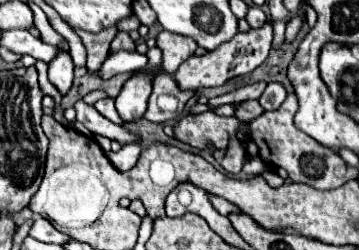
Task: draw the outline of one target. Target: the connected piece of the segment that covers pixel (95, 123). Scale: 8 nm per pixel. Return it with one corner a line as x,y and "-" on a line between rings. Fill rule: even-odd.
78,101
74,105
76,113
78,113
78,121
94,135
102,135
108,137
110,141
118,141
120,145
128,145
128,143
140,143
140,137
136,133
130,133
128,129
104,119
92,105
86,105
84,101

